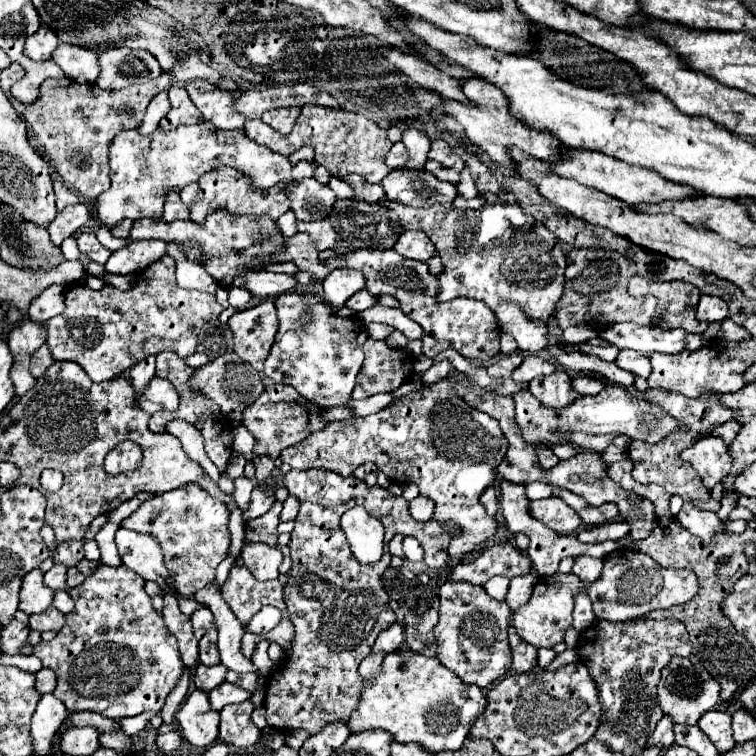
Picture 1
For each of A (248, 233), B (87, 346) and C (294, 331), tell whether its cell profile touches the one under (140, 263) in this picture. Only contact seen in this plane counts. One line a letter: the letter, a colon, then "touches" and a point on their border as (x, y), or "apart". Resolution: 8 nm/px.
A: touches (150, 239)
B: touches (151, 263)
C: apart

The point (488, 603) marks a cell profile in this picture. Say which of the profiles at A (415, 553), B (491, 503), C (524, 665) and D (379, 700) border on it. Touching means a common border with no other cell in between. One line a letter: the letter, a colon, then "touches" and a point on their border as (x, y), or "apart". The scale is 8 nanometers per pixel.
A: apart
B: apart
C: touches (509, 647)
D: touches (457, 675)

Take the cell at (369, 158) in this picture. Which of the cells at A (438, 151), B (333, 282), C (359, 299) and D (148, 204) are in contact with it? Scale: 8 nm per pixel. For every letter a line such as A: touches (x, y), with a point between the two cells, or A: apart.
A: apart
B: apart
C: apart
D: touches (263, 144)

